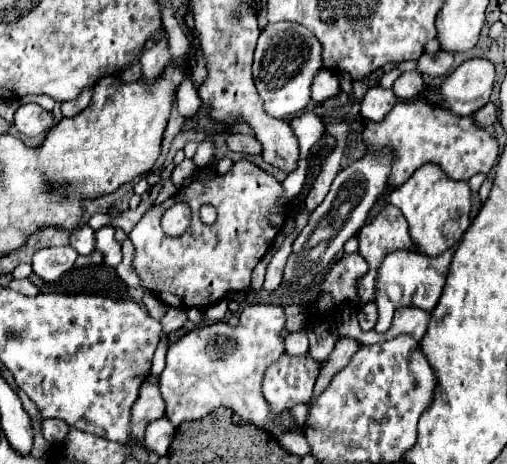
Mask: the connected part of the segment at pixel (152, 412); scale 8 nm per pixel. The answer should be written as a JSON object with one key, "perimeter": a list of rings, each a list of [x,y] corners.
{"perimeter":[[[148,376],[148,380],[140,388],[140,396],[136,404],[132,406],[132,438],[140,442],[146,426],[152,420],[158,420],[160,416],[164,416],[164,410],[166,410],[166,404],[164,404],[164,398],[160,396],[160,378]]]}

